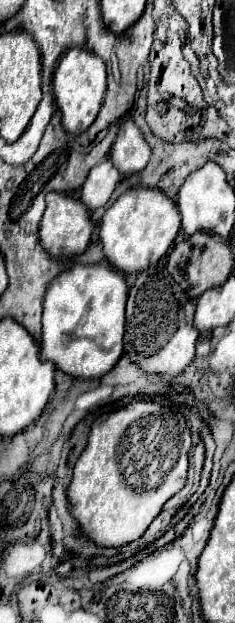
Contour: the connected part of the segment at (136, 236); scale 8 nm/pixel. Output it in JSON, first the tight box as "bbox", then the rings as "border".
{"bbox":[99,186,181,274],"border":[[[137,186],[121,194],[117,202],[107,208],[99,230],[107,262],[123,274],[139,274],[149,268],[151,262],[159,262],[173,246],[181,230],[181,216],[175,202],[167,194],[161,190]]]}

